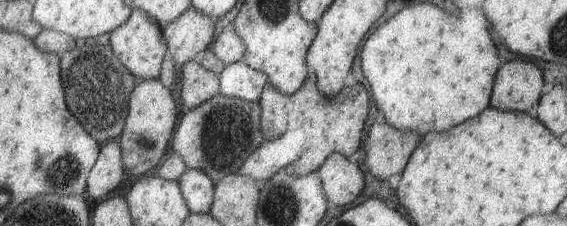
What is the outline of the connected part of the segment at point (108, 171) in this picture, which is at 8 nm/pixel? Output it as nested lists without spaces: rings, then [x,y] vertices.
[[[117,140],[102,144],[86,179],[86,197],[91,201],[113,191],[125,175]]]

